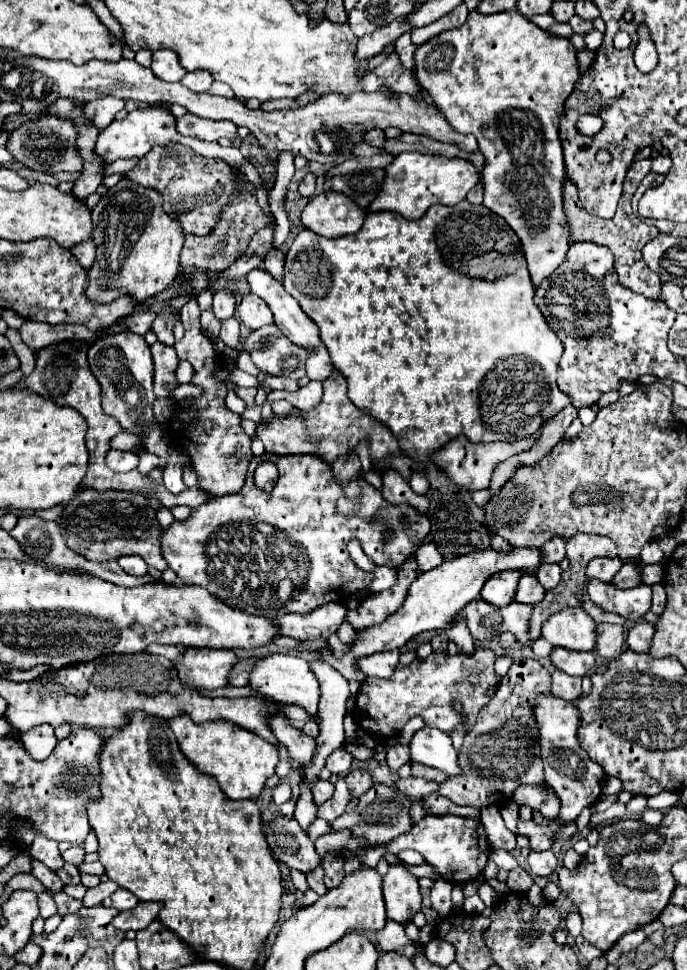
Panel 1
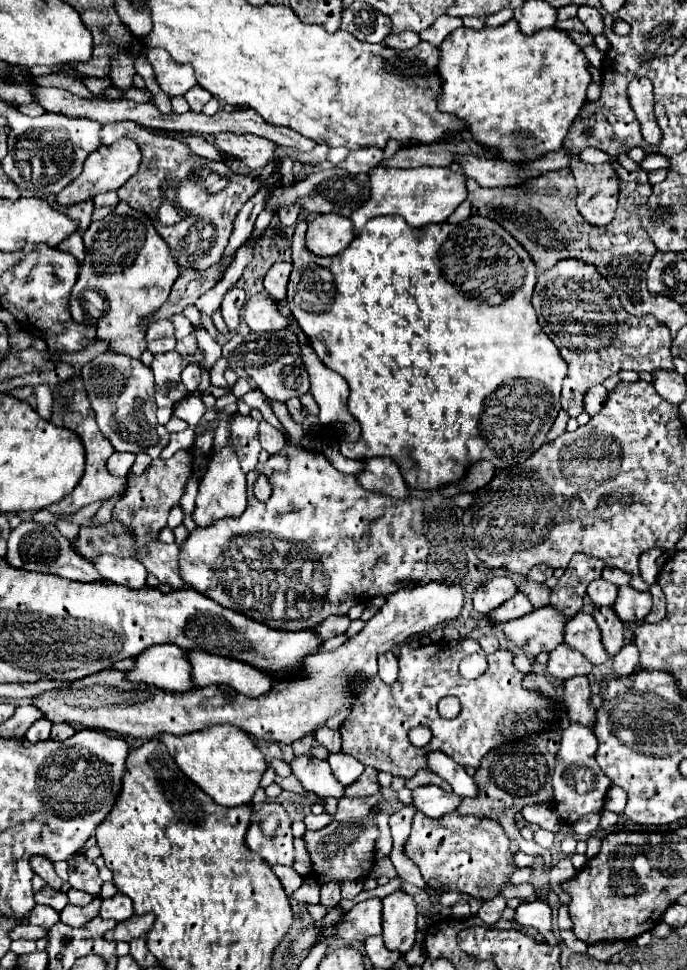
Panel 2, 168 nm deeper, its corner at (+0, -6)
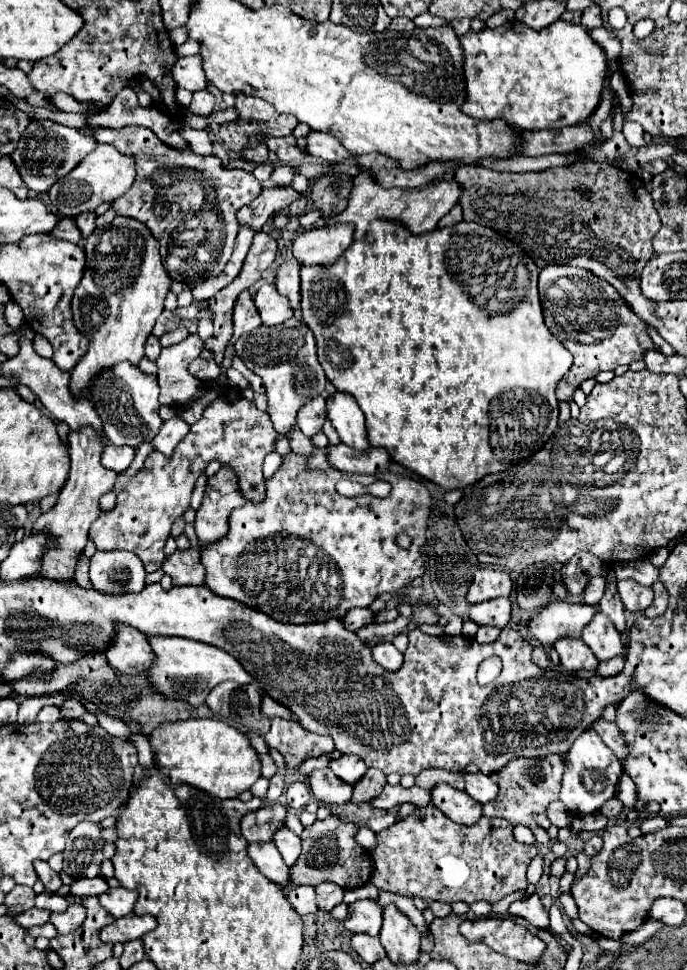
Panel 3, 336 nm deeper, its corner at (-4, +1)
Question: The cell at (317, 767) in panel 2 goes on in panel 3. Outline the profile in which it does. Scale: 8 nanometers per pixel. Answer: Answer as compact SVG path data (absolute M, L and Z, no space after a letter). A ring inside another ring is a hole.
M327 769L315 771L309 777L309 783L311 783L313 795L321 803L343 805L343 803L349 803L353 795L353 787L349 783L341 783L341 779L337 779L337 775L333 775L333 771L327 771Z

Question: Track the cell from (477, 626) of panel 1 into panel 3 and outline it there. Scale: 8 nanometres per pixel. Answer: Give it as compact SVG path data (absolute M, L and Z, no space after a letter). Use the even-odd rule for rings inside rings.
M555 601L537 611L535 619L529 623L529 631L547 645L553 645L559 637L581 639L583 627L595 613L595 607L585 603Z

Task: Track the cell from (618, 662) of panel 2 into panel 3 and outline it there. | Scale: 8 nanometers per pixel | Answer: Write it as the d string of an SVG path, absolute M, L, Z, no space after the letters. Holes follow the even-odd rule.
M615 657L615 659L609 659L609 661L601 661L601 663L597 665L597 671L595 671L595 673L601 675L601 677L617 675L617 673L621 673L623 663L625 663L625 659L621 659L621 657Z

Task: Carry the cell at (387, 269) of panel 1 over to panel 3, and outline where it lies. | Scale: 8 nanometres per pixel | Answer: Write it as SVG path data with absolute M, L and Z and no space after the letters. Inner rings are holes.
M375 219L369 225L369 233L365 239L355 241L349 249L337 259L335 265L329 267L301 267L301 313L307 327L313 331L317 339L317 355L319 363L329 379L329 383L343 393L355 397L357 405L365 413L369 441L375 447L387 449L389 457L403 467L419 473L421 477L445 487L445 489L463 489L477 481L481 481L489 473L501 473L511 465L517 465L537 453L557 429L559 403L555 397L555 387L561 377L571 367L571 355L565 351L563 343L555 339L555 335L543 323L541 301L537 293L537 275L539 269L515 243L497 235L489 227L481 227L477 223L457 223L447 229L435 229L425 235L413 235L395 221ZM495 399L499 411L511 411L507 415L499 415L499 443L497 457L489 447L489 403Z

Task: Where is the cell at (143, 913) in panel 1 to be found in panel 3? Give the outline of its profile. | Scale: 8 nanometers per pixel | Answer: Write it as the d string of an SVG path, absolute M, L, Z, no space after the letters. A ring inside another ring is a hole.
M129 913L125 917L117 919L115 923L103 927L99 937L107 943L125 943L125 941L141 939L145 933L153 931L155 927L157 927L157 921L153 919L153 915Z

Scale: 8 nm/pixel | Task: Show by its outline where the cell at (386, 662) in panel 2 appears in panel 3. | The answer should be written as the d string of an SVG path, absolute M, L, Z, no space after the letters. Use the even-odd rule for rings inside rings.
M391 641L377 643L377 647L373 647L373 657L387 671L397 671L403 665L403 655L397 651L397 647Z

